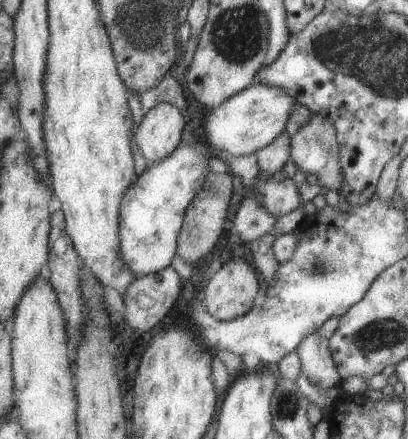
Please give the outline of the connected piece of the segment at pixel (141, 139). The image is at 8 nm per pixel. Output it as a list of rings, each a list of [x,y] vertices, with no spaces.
[[[159,103],[145,113],[133,133],[135,146],[145,162],[160,162],[176,150],[184,125],[177,106]]]

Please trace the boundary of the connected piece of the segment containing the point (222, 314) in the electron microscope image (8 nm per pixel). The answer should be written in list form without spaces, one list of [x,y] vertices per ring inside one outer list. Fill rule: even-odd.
[[[233,258],[221,266],[217,273],[210,276],[201,293],[202,303],[207,313],[216,320],[229,321],[244,316],[258,301],[261,291],[258,274],[243,258]]]

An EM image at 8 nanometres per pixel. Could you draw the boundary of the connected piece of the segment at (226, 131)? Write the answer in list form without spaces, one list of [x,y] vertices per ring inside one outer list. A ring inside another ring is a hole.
[[[253,82],[248,88],[227,98],[205,116],[205,138],[207,141],[203,145],[206,145],[216,156],[221,157],[224,154],[229,154],[233,157],[254,154],[258,149],[264,148],[284,132],[292,105],[295,105],[296,102],[295,98],[286,94],[282,89],[268,86],[264,83]]]

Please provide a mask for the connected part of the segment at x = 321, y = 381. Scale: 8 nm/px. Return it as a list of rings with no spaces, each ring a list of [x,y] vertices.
[[[318,328],[303,338],[295,350],[300,372],[311,384],[326,389],[338,386],[341,379],[328,350],[328,340],[318,334]]]

